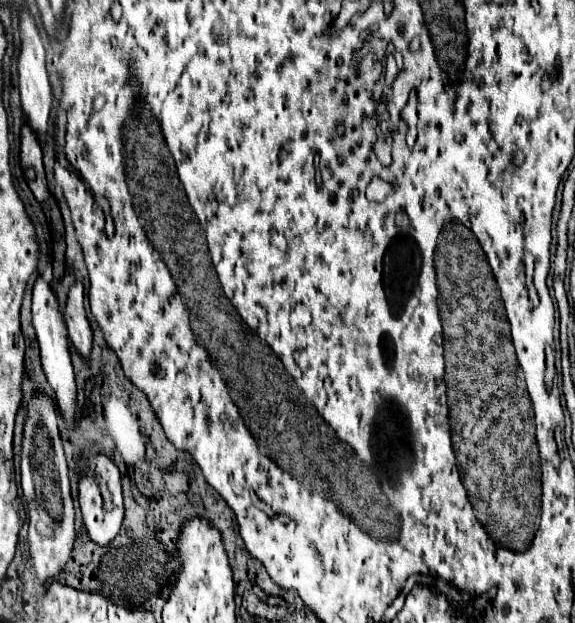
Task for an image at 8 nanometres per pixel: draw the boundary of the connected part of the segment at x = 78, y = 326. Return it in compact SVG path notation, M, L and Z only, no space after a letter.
M76 281L66 297L66 307L64 307L64 321L68 327L68 337L72 345L82 353L88 355L92 349L92 329L86 319L84 311L84 287L80 281Z

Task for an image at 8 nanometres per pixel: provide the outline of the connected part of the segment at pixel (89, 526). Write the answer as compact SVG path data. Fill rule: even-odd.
M98 455L96 471L92 477L78 479L78 501L82 511L82 523L86 527L88 537L98 545L108 545L120 531L120 525L124 519L124 505L122 505L122 487L120 487L118 467L106 455Z

